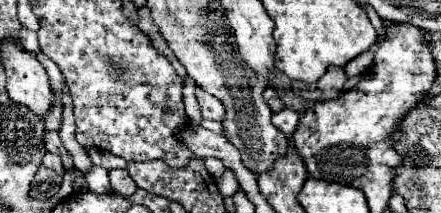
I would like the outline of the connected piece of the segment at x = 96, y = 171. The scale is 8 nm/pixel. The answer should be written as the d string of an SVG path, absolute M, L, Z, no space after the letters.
M92 166L84 172L84 178L88 182L88 190L94 194L110 194L110 182L108 182L108 170L102 166Z

